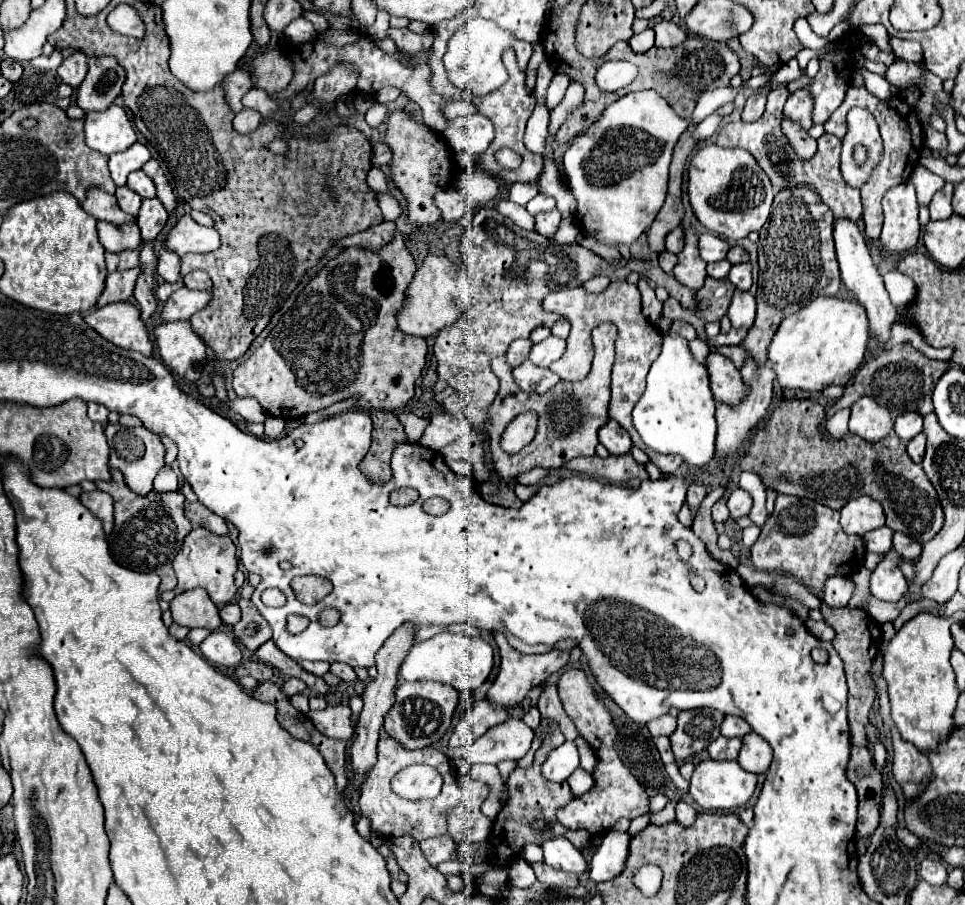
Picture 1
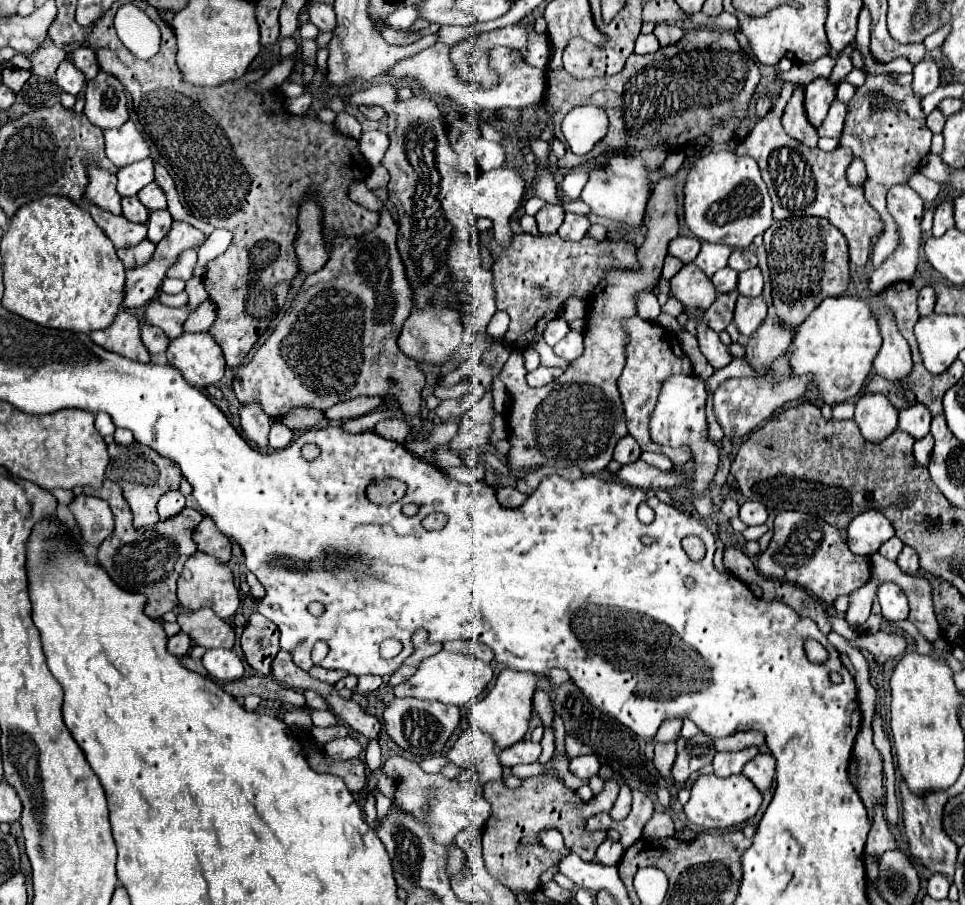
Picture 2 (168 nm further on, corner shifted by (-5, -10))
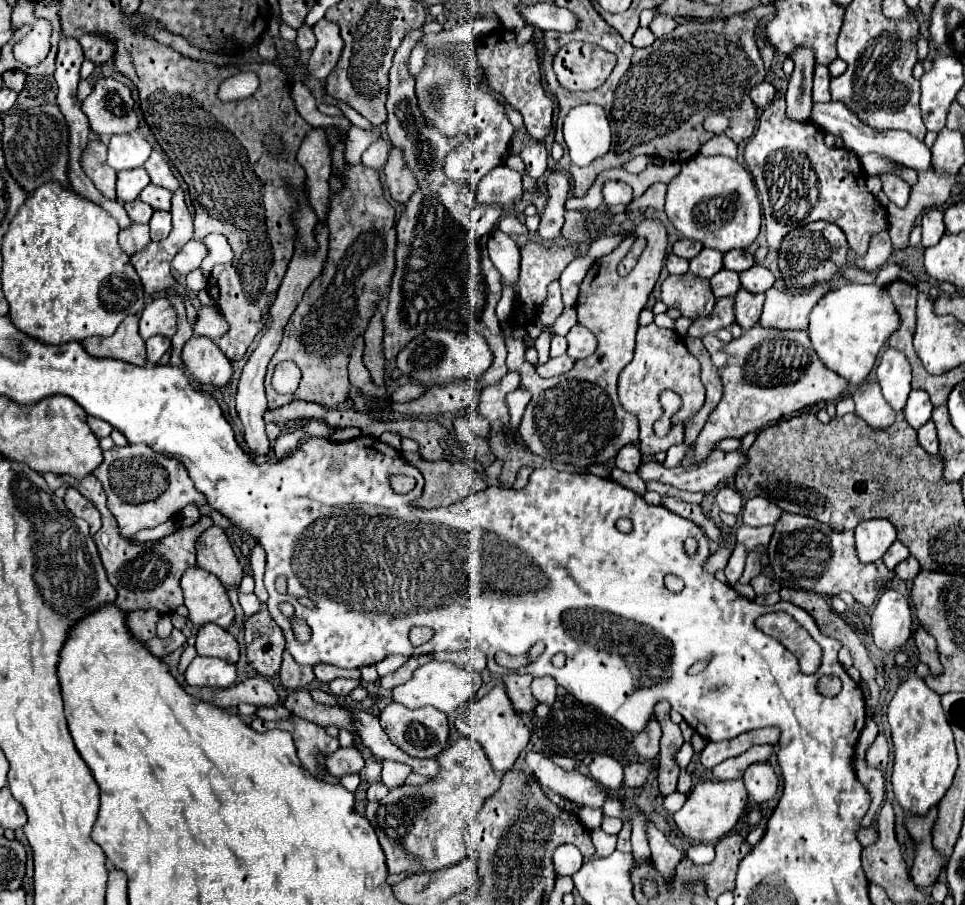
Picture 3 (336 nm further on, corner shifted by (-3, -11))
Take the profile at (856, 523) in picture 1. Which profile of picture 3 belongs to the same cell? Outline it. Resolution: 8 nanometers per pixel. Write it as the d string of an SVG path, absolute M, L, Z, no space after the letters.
M863 520L855 528L857 556L863 564L883 558L887 548L895 542L895 526L889 520Z

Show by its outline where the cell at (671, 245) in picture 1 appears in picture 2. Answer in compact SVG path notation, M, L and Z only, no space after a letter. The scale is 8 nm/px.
M675 237L669 243L669 255L681 259L683 263L691 263L699 253L699 239L695 237Z

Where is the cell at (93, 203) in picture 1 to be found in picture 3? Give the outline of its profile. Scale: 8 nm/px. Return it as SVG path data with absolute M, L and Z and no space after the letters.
M91 140L89 146L85 148L83 152L83 158L81 158L81 166L85 170L85 174L93 180L93 184L97 186L97 190L111 198L111 186L115 188L115 178L117 178L117 172L113 172L109 166L107 166L107 146L105 142L101 140Z

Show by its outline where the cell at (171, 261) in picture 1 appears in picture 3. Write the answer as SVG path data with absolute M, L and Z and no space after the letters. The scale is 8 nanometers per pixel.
M189 240L179 252L177 256L173 258L171 262L171 268L177 276L187 276L189 272L197 270L203 262L203 258L209 254L209 248L203 244L203 242L197 242L197 240Z

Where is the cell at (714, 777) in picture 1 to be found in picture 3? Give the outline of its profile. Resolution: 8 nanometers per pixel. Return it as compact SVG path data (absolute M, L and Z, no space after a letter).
M741 780L733 782L699 782L681 810L673 814L679 832L695 842L717 842L737 824L747 806L747 792Z

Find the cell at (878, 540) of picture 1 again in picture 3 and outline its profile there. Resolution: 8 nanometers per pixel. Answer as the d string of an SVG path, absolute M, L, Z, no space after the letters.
M895 540L895 542L891 544L891 548L887 550L887 554L883 556L883 562L885 562L885 566L887 566L889 570L893 570L899 562L903 562L903 560L907 560L907 558L909 558L907 546L903 546L899 540Z

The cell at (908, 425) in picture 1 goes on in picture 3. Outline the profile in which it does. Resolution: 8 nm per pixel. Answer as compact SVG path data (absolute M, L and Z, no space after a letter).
M911 390L903 416L917 430L931 418L931 410L933 406L929 400L929 394L925 394L923 390Z

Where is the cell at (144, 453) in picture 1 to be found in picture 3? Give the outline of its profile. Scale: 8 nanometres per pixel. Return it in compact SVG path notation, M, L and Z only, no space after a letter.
M127 444L123 448L113 446L103 452L101 466L93 472L95 478L103 484L107 494L107 508L119 524L121 536L129 538L141 528L155 528L169 518L181 514L187 504L203 506L207 498L193 486L189 472L183 462L171 456L153 452L147 444Z

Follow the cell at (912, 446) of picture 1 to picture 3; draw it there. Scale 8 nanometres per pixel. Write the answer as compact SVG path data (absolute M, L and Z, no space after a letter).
M929 420L925 426L921 426L917 430L919 434L919 444L929 452L929 454L937 454L939 452L939 440L937 440L937 430L933 420Z

